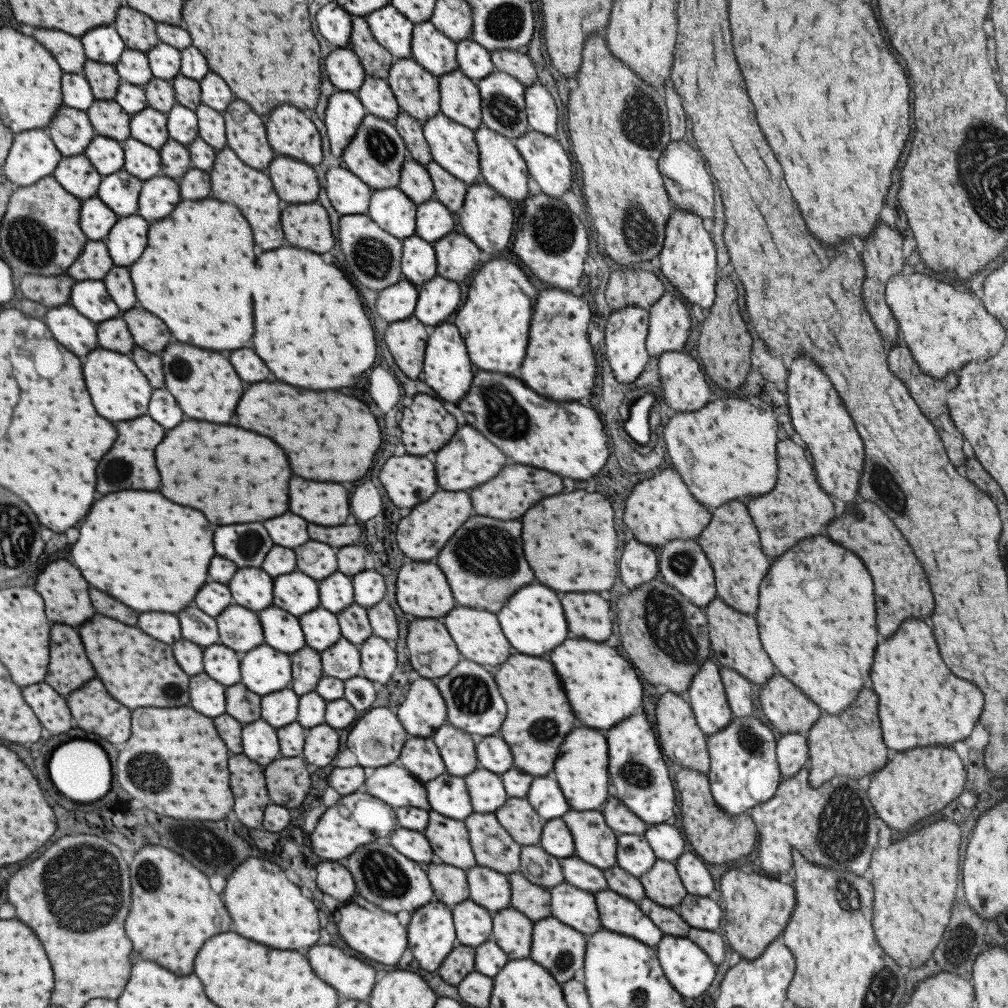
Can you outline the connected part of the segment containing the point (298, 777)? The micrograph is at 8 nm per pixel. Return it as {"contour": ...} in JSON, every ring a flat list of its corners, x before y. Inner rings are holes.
{"contour":[[281,757,263,766,268,797,283,808,295,808,307,794,309,772,299,757]]}

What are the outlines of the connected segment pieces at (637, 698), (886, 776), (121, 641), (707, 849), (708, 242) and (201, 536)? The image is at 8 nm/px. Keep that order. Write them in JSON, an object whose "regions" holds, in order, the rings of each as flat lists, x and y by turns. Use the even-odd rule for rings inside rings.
{"regions":[[[569,638,561,642,557,648,553,648,549,660,559,676,573,716,583,726,607,730,619,724,621,720,629,718,641,706,641,682,635,670,629,666,629,662,623,660,613,648,589,640]],[[925,746,895,752,887,764,869,776,866,794,877,816,893,830,907,830,959,796,965,782,961,758,947,746]],[[98,614,85,622,77,630,77,634,97,678,103,682,113,700,117,700,125,708,173,708,187,702,187,680,190,676,175,664,171,656,171,646,145,636,138,628,119,624]],[[681,768,675,774,675,790,679,796,679,810,681,811,681,828,683,834,693,847,694,854,709,863,721,864,728,860,739,859,739,856,751,852,755,845,757,829,747,812,740,815,729,815,717,807,710,793,708,776,695,770]],[[674,207,665,223,665,237,659,251,659,268,663,276,685,300,697,304,705,312,713,302,718,270,714,244,708,227,702,219,679,207]],[[121,490,105,494,97,500,83,524,79,526,79,538,69,550,69,556,81,576,97,590,109,594,121,604,137,610,137,612,179,612,193,600,195,592,203,586,207,578,207,566,213,558,211,534,215,526,211,526,201,512,193,508,185,508,165,500,157,492,143,490]]]}

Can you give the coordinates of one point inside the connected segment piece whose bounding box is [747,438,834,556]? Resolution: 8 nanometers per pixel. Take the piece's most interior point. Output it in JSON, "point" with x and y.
{"point":[796,507]}

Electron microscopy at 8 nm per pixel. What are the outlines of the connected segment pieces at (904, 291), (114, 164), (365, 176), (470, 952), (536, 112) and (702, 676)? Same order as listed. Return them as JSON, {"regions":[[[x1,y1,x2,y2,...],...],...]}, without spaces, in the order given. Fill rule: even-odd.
{"regions":[[[905,266,901,273,895,273,889,277,884,288,885,302,889,305,889,311,899,326,897,328,899,339,907,345,919,369,929,376,941,379,947,375,947,372,959,370,961,365,969,360,979,360,979,358,983,360,993,356,1003,344,1003,338,1005,338,1003,326,985,312,979,298,969,290,957,292,953,286,945,282,939,282,931,276,923,276,915,270,907,270]],[[94,134,82,155,102,176,119,171,123,167,121,143,106,136]],[[366,113,357,127,353,138,341,154,341,160,348,172,354,174,372,191,396,187,400,169,407,160,407,150,392,122,381,120,373,114]],[[456,943,445,956,435,976,439,974,443,982,456,986,467,974,474,971,474,948]],[[537,82,525,87,524,106,529,130,555,136,557,110,553,98,543,85]],[[712,659,702,662,684,694,697,726,705,736,725,727,733,717,718,668]]]}

